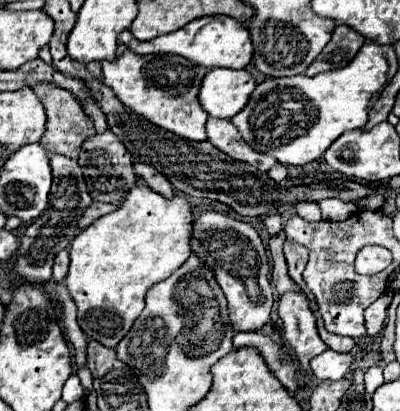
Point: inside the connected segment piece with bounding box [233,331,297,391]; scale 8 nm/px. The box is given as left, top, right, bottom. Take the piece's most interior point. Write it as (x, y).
(281, 365)

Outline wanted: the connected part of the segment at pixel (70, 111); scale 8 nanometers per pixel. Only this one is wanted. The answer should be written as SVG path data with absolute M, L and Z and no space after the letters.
M35 85L33 91L41 99L41 103L45 107L45 113L47 113L47 127L45 127L45 133L39 139L39 143L51 153L59 153L59 155L65 155L65 157L71 157L71 159L77 161L83 141L87 137L95 135L93 119L85 113L83 105L75 99L73 93L67 93L59 87L55 87L55 85Z

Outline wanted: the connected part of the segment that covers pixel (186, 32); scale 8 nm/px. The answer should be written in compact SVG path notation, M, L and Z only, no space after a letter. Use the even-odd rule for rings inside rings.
M205 15L199 17L191 23L187 23L183 29L171 33L171 35L161 35L155 37L151 41L139 41L131 35L131 31L127 29L125 33L121 33L119 39L123 45L127 45L131 51L139 53L139 55L149 55L149 53L175 53L181 55L185 59L189 59L195 65L201 67L229 67L229 69L245 69L253 57L253 45L251 45L251 37L249 31L235 19L225 17L225 15Z

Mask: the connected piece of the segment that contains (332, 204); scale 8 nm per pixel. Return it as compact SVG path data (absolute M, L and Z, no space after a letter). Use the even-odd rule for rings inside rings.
M323 199L319 201L319 207L323 211L323 219L329 221L343 221L357 211L353 203L343 203L341 199Z

